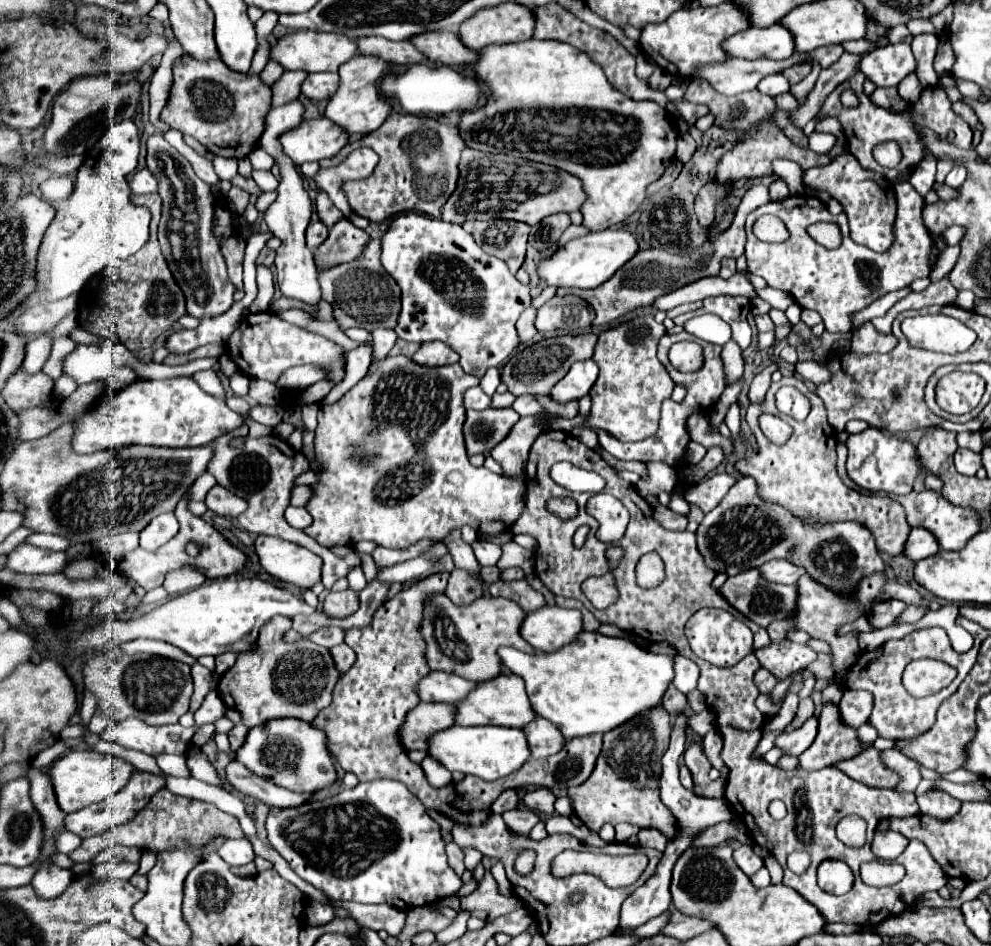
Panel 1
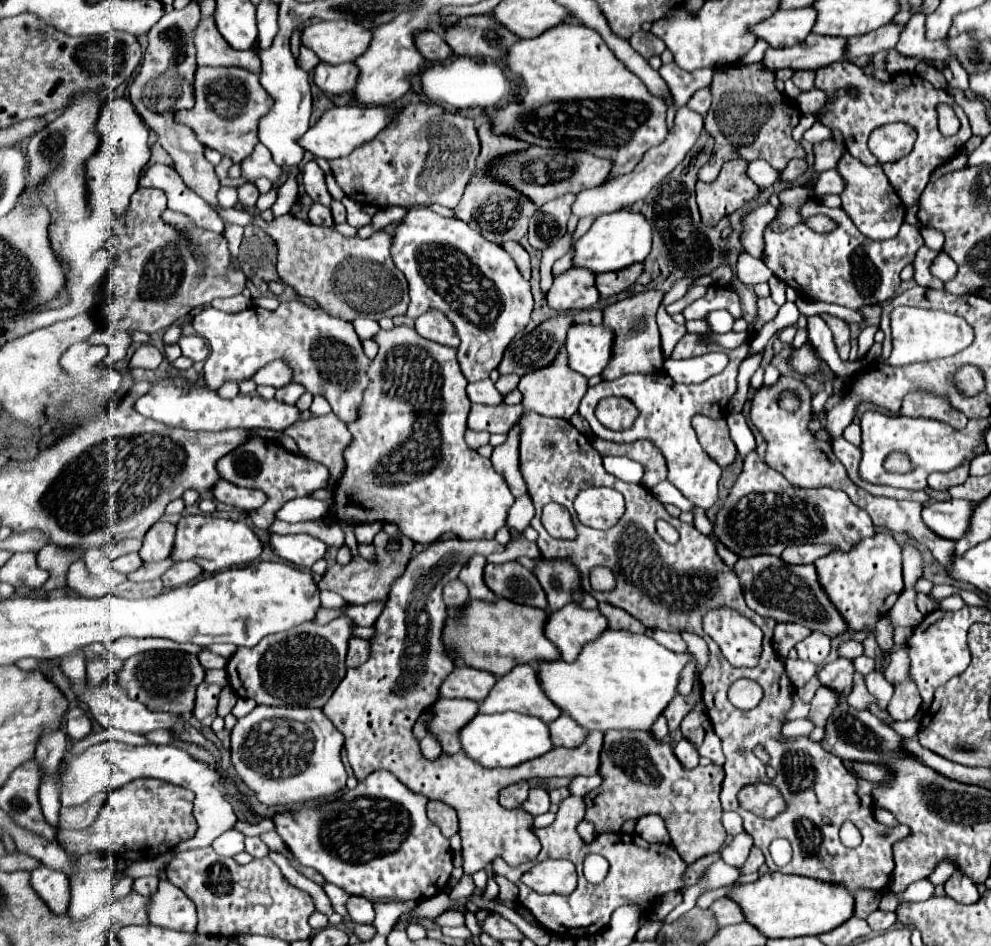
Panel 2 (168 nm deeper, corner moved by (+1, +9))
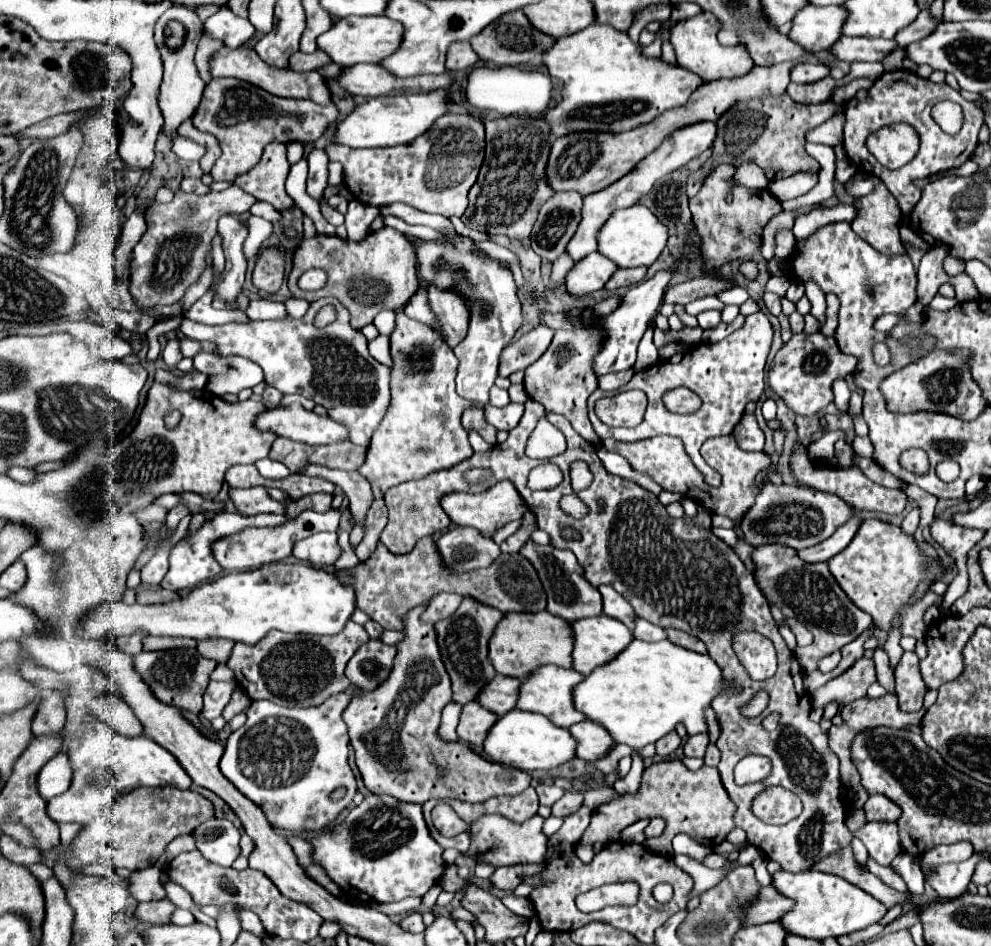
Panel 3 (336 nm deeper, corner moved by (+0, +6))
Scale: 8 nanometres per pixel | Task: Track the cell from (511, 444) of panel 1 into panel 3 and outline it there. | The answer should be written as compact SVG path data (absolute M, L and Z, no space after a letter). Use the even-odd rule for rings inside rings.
M577 329L577 331L555 331L553 343L543 353L539 361L535 361L529 369L525 369L523 387L529 398L539 401L547 413L565 415L573 429L593 445L601 445L601 439L593 433L591 421L587 417L587 399L597 389L597 377L591 369L593 353L597 353L601 341L601 333L597 329Z

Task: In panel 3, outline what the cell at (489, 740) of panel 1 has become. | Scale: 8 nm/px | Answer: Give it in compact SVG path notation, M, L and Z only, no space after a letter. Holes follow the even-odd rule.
M511 709L505 715L501 715L497 723L489 729L487 739L483 741L483 753L493 763L515 767L521 771L553 769L575 757L575 741L567 729L555 727L547 717Z

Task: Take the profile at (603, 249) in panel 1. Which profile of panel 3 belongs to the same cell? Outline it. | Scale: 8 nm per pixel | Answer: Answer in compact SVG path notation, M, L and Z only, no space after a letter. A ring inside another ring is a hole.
M639 203L629 209L615 211L597 233L597 251L609 261L613 261L619 269L653 265L659 253L663 251L665 243L667 243L665 225L661 225L661 221L657 221L657 217L653 217L653 213Z

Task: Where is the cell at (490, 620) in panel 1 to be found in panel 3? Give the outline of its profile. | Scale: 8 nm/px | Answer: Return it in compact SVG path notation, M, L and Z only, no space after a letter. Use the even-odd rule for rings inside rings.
M547 611L541 613L507 613L493 629L493 637L489 641L489 661L499 675L523 679L527 673L541 665L559 665L571 667L571 629L569 623L561 617L553 617Z

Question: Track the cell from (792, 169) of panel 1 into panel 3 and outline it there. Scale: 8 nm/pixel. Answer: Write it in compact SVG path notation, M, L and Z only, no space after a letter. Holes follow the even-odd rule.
M789 229L779 231L779 233L775 235L775 257L779 257L779 259L787 259L787 257L791 255L793 245L795 245L795 237L793 237L793 233L791 233Z

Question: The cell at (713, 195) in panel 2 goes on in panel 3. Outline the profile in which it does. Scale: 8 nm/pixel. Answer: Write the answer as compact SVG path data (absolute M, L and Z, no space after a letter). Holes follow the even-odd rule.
M719 165L703 183L691 201L693 223L701 235L701 255L709 267L721 267L727 261L751 259L759 249L759 233L771 217L781 213L781 203L767 189L749 189L735 183L735 167Z

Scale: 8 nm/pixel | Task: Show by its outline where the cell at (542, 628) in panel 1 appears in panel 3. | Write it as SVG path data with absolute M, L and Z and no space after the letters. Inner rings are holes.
M607 615L599 617L585 617L571 623L573 629L573 669L581 675L589 675L597 665L603 665L629 641L633 641L633 635L629 629Z

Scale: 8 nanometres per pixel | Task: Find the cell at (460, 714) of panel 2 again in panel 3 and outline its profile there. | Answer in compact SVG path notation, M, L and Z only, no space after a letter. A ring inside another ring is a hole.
M471 701L471 703L463 705L457 735L463 743L469 743L469 747L479 753L485 733L489 733L493 721L497 721L497 715L489 713L487 709L483 709L475 701Z

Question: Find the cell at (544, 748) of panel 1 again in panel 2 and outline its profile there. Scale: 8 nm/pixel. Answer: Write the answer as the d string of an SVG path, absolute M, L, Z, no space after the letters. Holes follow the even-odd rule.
M562 714L558 720L550 724L550 734L554 746L564 746L564 748L580 746L580 742L584 742L584 738L588 736L588 732L582 726L578 726L568 714Z

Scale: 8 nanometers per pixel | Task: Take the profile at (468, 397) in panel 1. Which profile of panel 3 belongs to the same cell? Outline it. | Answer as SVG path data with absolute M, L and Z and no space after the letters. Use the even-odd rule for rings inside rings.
M493 387L491 389L491 395L489 395L489 405L495 405L495 407L505 407L509 403L509 395L505 389L499 389L499 387Z

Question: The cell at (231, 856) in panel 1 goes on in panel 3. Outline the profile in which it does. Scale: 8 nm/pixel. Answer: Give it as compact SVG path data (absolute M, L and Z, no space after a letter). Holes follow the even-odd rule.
M209 819L205 821L201 827L197 827L193 831L195 841L197 841L197 849L213 863L229 867L241 853L239 849L239 839L241 833L239 829L225 821L217 821L217 819Z

